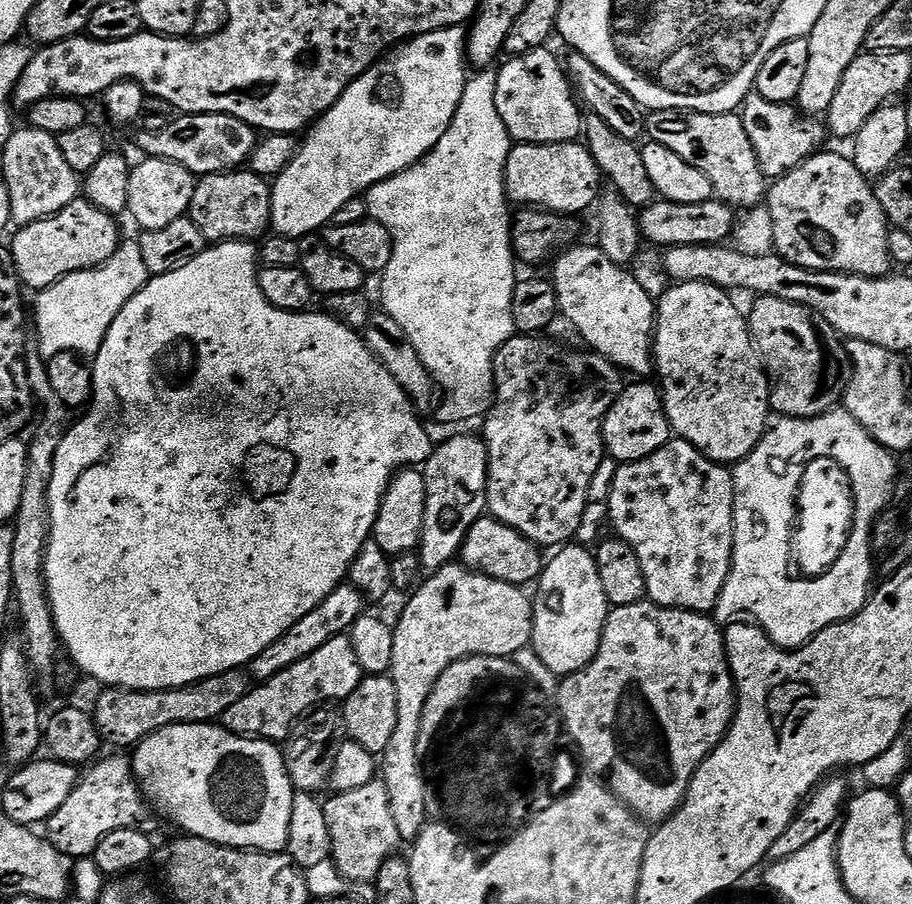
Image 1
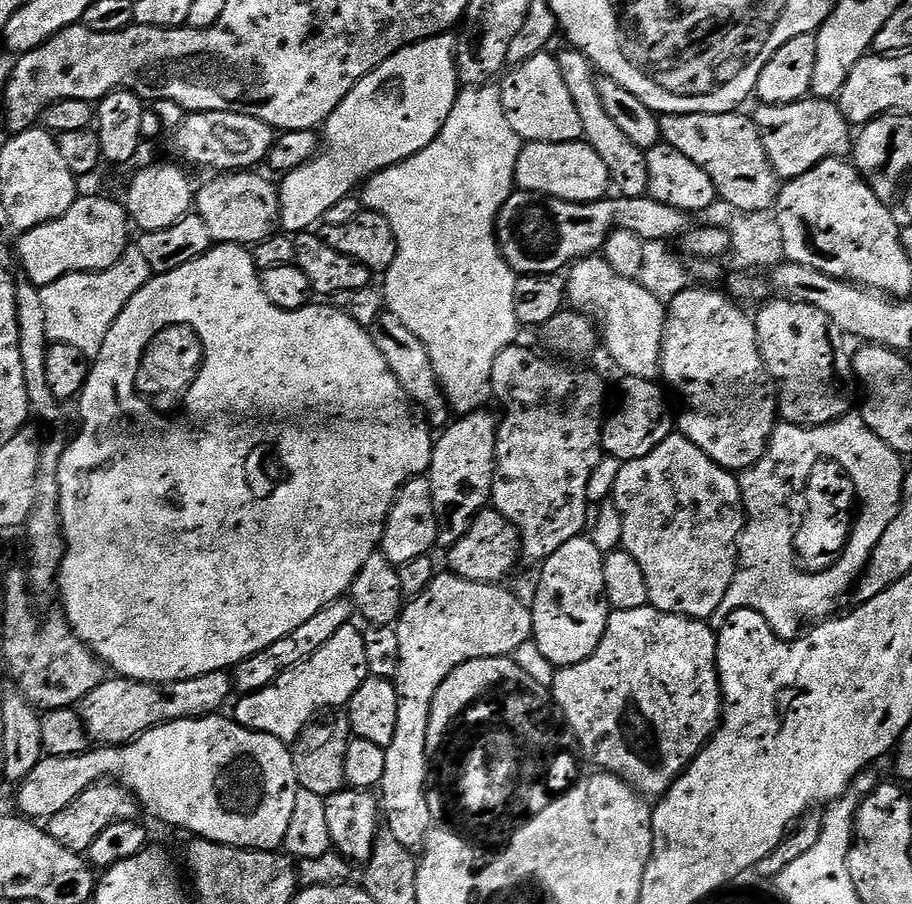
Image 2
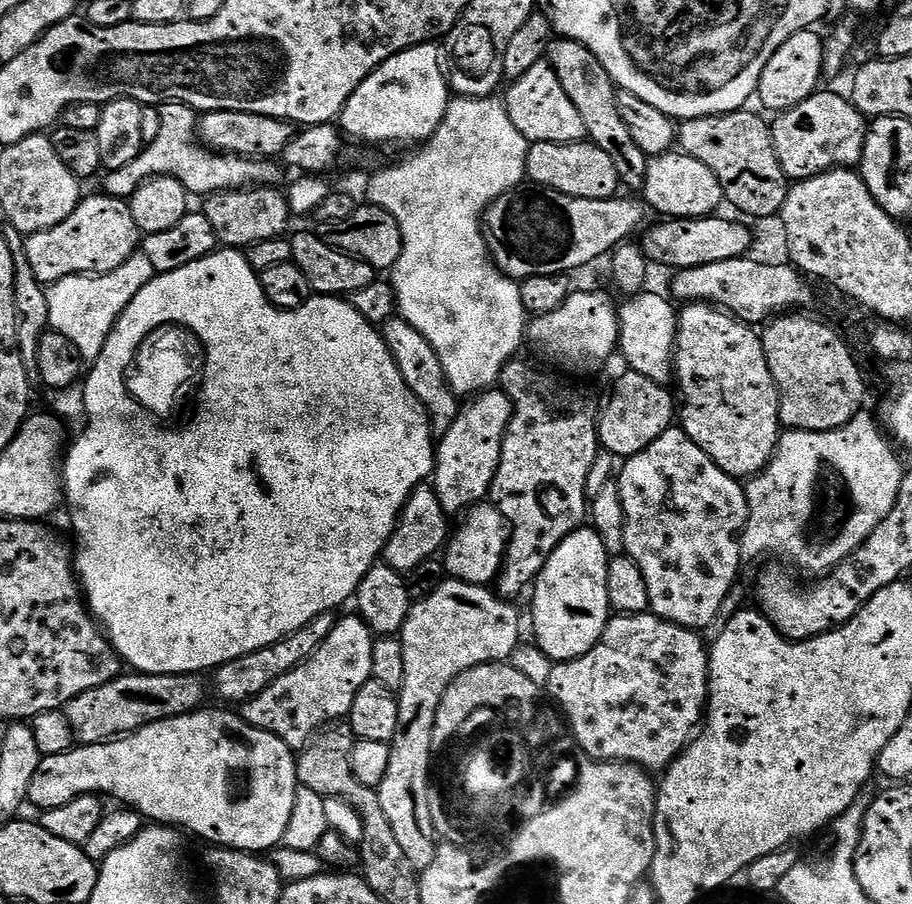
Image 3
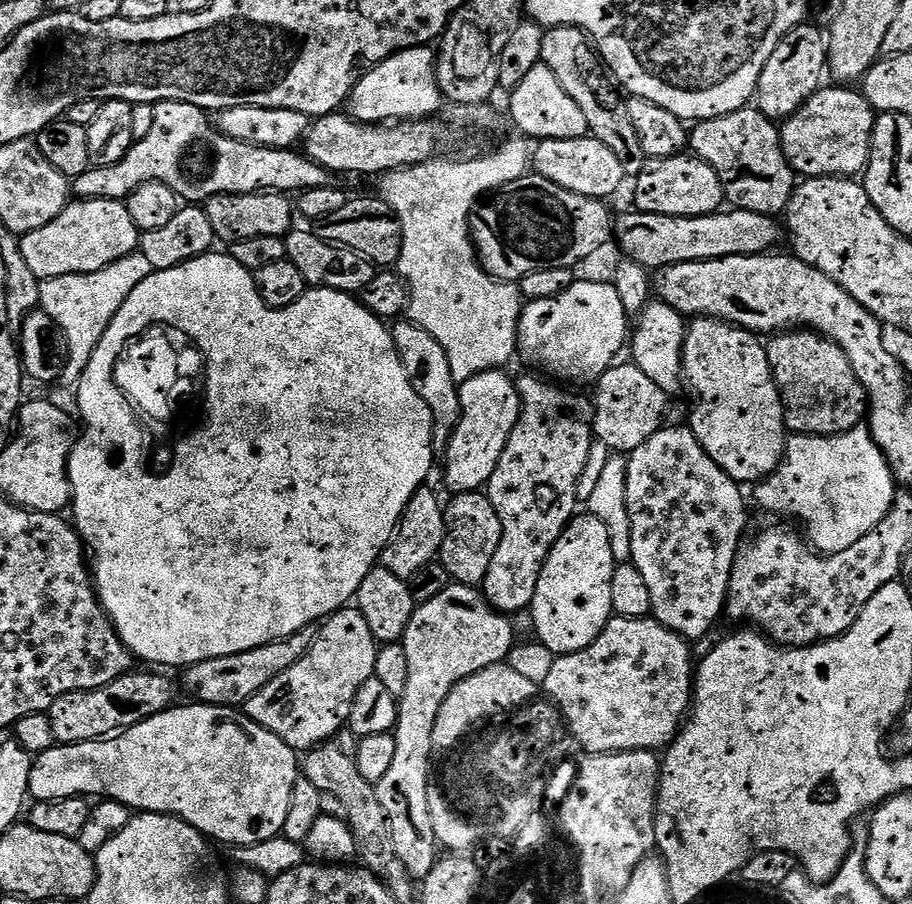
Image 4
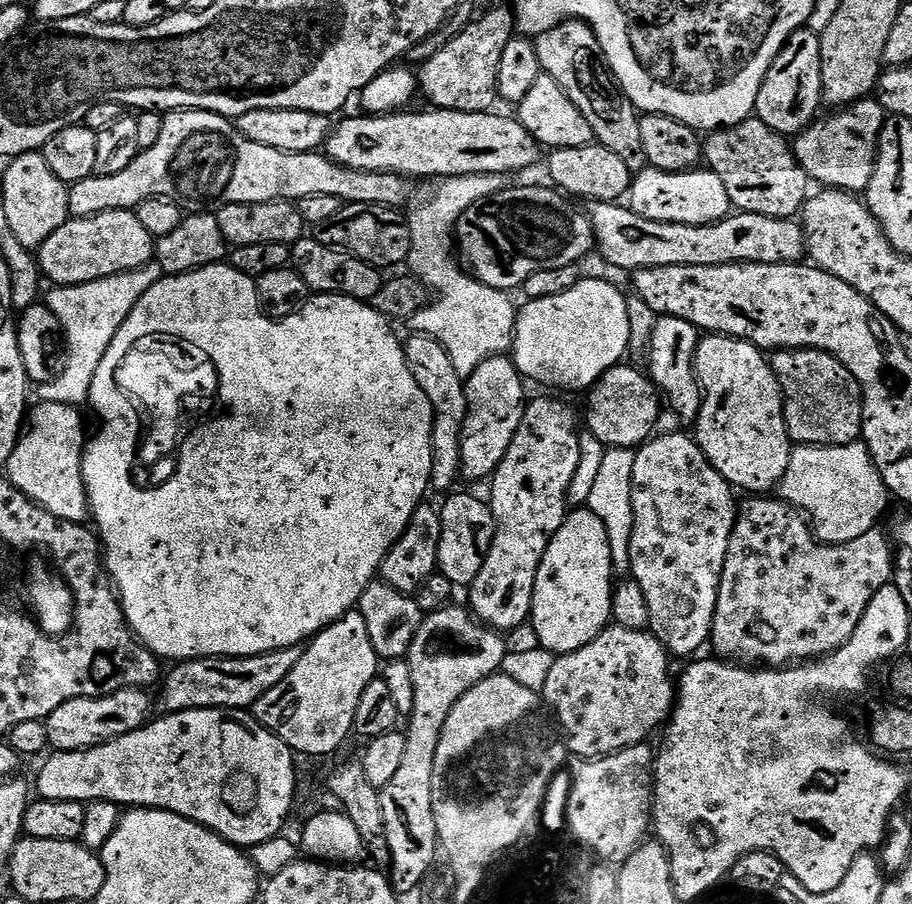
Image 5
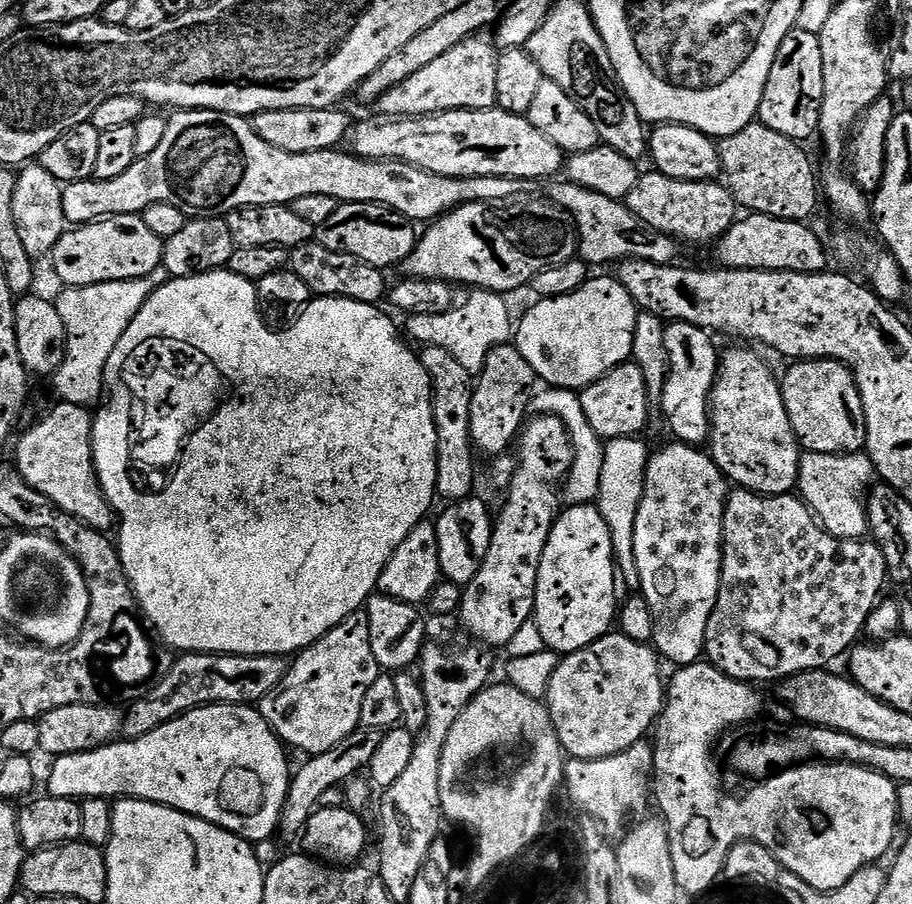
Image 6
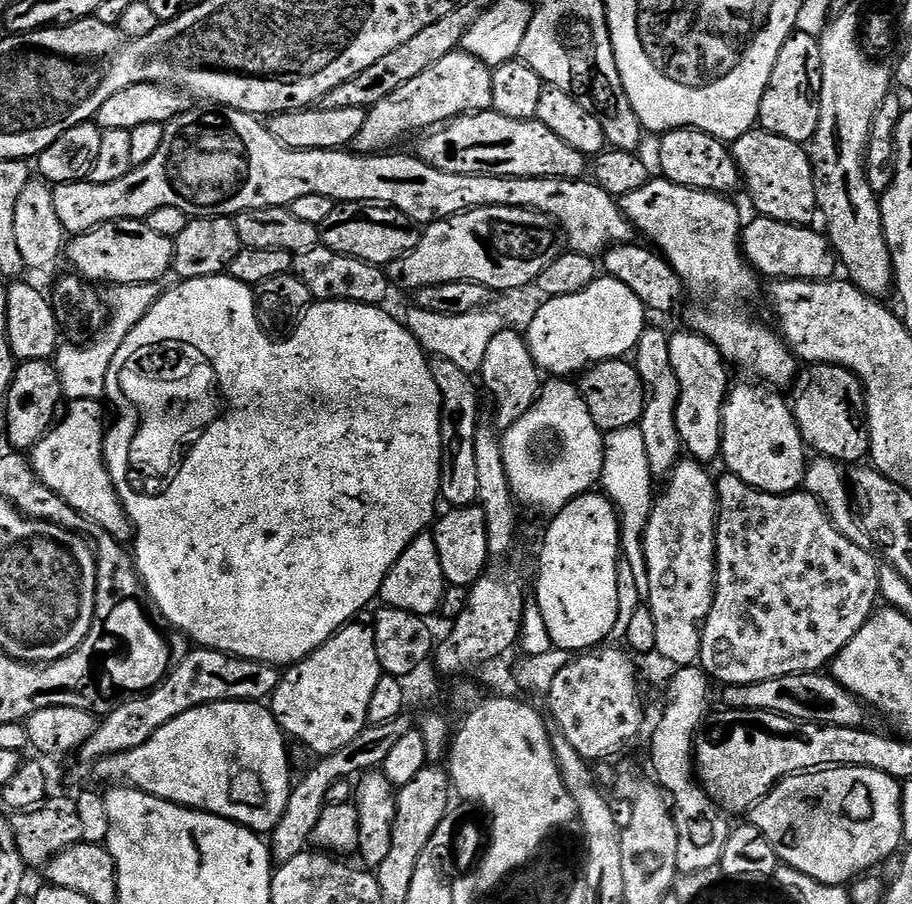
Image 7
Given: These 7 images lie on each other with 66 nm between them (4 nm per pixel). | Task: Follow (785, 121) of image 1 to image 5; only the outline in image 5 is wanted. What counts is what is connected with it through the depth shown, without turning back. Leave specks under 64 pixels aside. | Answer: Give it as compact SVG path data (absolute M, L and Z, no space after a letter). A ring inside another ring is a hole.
M876 98L857 100L837 112L840 112L837 116L813 120L810 127L798 133L791 141L792 153L802 170L806 170L809 181L824 179L832 190L867 193L870 178L874 178L886 113Z

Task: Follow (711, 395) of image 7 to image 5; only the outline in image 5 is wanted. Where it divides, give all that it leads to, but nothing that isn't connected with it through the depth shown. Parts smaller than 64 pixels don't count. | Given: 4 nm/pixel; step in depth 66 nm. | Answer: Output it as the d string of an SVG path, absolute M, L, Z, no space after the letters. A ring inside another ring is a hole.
M661 316L654 326L652 341L648 344L646 361L647 375L662 393L663 399L676 411L680 420L695 421L700 415L702 393L696 378L696 347L702 339L701 333L690 322L673 316Z

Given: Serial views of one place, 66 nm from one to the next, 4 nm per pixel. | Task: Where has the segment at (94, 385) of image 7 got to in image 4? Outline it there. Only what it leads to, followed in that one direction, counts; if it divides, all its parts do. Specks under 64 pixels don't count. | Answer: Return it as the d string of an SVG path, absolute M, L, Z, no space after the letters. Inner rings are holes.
M138 250L101 272L46 280L40 285L40 308L55 323L57 329L62 330L73 353L88 354L93 351L106 326L111 324L120 308L128 301L128 296L153 271L143 251Z

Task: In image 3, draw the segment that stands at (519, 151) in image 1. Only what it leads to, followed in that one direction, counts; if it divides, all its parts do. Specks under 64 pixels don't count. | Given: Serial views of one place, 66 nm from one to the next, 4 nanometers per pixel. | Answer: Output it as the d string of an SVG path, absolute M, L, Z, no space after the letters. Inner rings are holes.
M591 142L579 144L532 144L528 150L527 179L540 188L553 188L574 198L590 198L591 200L611 200L621 191L622 185L618 178L618 170L614 170L614 162L602 150Z

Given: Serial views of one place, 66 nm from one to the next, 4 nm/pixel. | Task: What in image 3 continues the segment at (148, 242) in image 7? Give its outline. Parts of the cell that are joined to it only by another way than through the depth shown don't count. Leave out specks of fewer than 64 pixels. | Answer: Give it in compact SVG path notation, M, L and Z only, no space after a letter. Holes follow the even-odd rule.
M85 195L66 222L58 222L58 226L50 230L35 232L23 241L30 270L34 270L34 278L38 278L40 284L47 286L67 276L101 276L113 272L141 247L142 233L134 222L128 200L99 195Z

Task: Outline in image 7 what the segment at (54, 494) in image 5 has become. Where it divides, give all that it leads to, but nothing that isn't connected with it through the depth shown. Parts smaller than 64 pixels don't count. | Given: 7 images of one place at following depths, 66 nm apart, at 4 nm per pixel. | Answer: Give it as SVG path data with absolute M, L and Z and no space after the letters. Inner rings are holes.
M73 400L66 411L53 423L47 434L30 450L32 469L78 514L98 522L106 534L113 536L119 544L131 545L134 540L132 519L126 514L124 504L116 493L114 482L110 478L108 464L104 461L104 438L106 420L99 400Z

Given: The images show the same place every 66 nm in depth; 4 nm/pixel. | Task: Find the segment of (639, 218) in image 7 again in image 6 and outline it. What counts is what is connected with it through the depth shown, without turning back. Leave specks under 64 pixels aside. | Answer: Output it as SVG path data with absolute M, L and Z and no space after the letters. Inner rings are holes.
M655 170L645 171L641 175L634 190L630 190L626 203L628 209L638 218L642 218L642 222L654 226L654 230L662 230L662 234L675 236L680 242L684 242L684 240L715 242L724 236L726 230L730 230L730 226L735 224L738 219L737 202L723 183L706 180L675 180L674 178L666 178L661 172Z

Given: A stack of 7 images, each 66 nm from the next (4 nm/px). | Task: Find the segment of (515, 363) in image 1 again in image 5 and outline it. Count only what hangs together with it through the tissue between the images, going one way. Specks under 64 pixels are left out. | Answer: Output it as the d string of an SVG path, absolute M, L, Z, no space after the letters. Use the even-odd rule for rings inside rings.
M540 396L537 400L529 399L522 414L522 426L518 426L514 442L510 442L510 450L506 450L506 458L502 458L502 462L490 477L490 507L496 519L496 533L486 554L486 562L482 562L482 570L478 570L478 578L474 578L474 582L467 589L467 603L472 615L489 628L508 634L511 628L520 628L523 624L525 627L529 623L538 566L546 554L546 546L550 546L554 534L570 511L568 487L580 461L581 428L581 417L580 420L576 417L576 412L570 405L563 404L560 400L551 400L548 396Z

